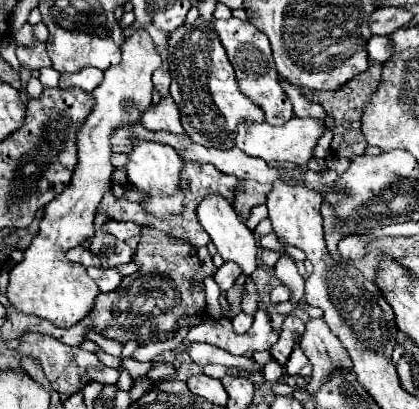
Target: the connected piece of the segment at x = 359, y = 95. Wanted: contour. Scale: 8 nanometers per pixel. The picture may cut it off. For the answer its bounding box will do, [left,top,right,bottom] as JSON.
[301,70,377,158]

